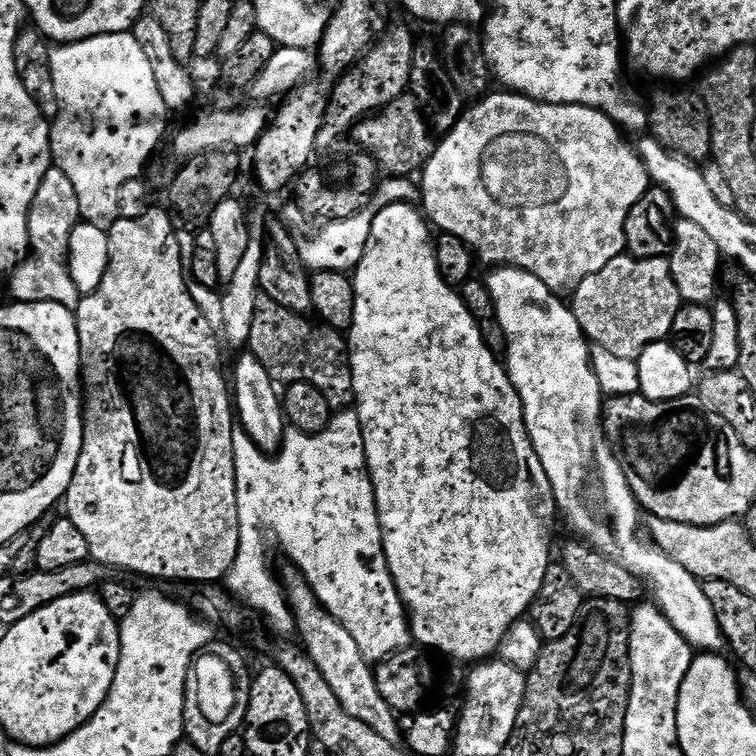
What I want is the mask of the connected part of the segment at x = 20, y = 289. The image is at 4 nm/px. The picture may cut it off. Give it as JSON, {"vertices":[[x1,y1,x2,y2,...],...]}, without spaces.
{"vertices":[[49,168,28,215,30,251,11,273,13,301,22,304,54,302,73,310,80,305,82,295,71,277,69,248,71,232,81,220,78,194,74,194,74,182,70,182,70,178,66,178,60,168]]}

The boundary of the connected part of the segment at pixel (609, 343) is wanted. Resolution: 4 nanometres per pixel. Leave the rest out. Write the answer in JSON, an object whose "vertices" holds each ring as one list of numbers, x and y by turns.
{"vertices":[[625,254,611,259,602,270,598,270,597,274,584,278,572,294,570,307,591,343,609,350,616,358,639,361,646,346,665,341,671,335,674,318,677,317,683,302,677,284,673,280,669,259]]}

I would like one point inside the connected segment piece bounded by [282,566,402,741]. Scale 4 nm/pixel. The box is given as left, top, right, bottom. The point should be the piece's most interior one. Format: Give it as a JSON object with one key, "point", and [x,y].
{"point":[334,650]}

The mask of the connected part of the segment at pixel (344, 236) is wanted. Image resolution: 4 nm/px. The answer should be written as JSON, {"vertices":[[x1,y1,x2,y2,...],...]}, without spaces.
{"vertices":[[385,177,379,181,369,207,359,214,345,220,333,220,325,223,325,228,313,240,300,240,296,248,300,251,299,263,312,272,347,272,351,273,364,257,364,247,370,238,375,213,388,205,398,203,417,203,421,199,417,183,409,177]]}

